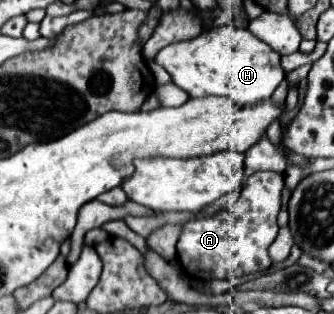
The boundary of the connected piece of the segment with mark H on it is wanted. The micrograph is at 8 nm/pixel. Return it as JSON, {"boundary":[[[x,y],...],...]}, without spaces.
{"boundary":[[[237,26],[211,28],[193,40],[171,44],[157,54],[155,62],[171,74],[171,80],[185,90],[189,98],[225,96],[237,106],[251,106],[269,100],[285,78],[281,56],[265,42],[257,40],[247,28]]]}

